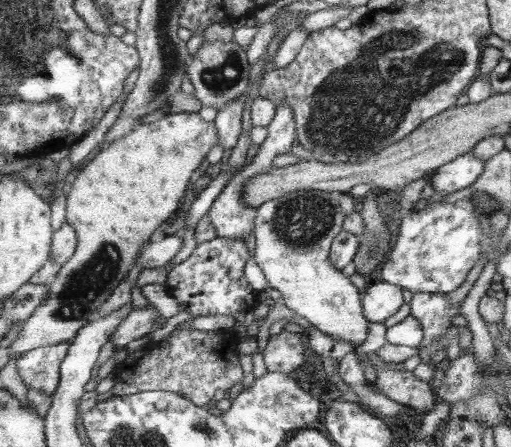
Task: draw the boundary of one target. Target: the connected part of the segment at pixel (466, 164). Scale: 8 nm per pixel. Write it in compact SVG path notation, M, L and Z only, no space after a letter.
M472 152L453 160L442 168L438 168L429 181L435 193L445 193L446 196L455 191L473 186L473 183L483 173L486 161L474 157Z

